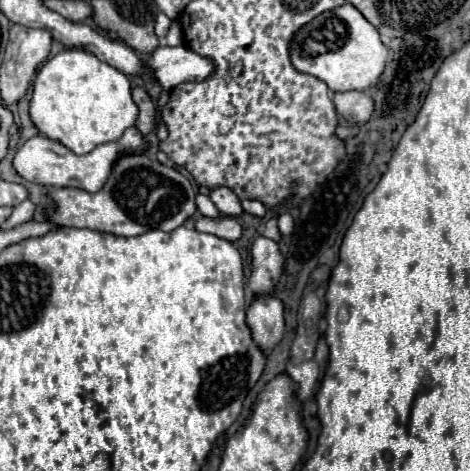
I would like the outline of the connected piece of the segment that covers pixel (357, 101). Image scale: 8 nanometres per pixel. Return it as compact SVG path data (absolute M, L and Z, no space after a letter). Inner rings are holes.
M356 90L334 94L334 106L338 114L352 124L368 122L374 112L374 100L366 92L356 92Z

